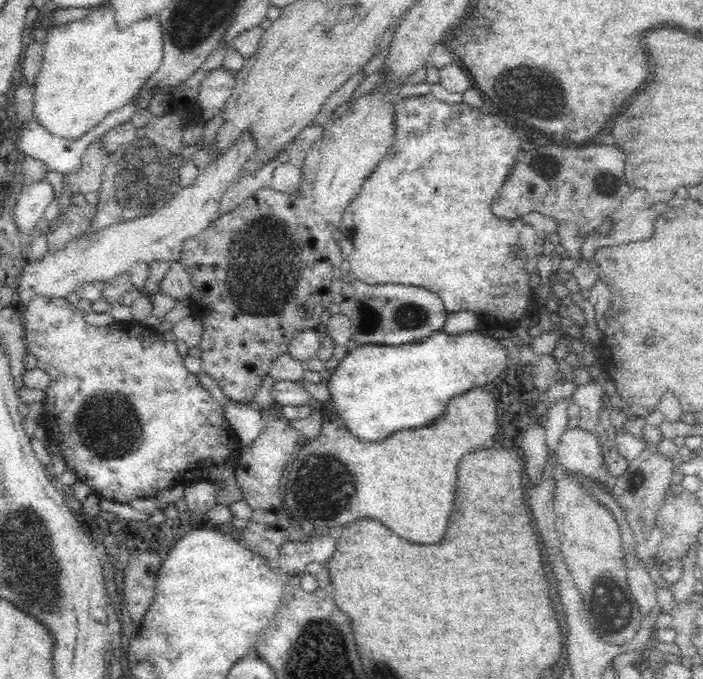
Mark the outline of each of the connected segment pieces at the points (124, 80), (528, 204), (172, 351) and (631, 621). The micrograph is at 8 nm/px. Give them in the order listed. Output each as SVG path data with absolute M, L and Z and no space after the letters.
M98 6L80 20L53 25L45 35L42 70L33 91L34 114L37 122L52 134L67 139L82 136L82 133L102 122L112 112L120 111L120 108L132 102L142 85L162 66L164 60L164 35L159 12L120 27L116 23L114 8Z
M570 144L568 146L534 146L524 152L526 158L511 170L498 196L494 196L492 212L500 218L518 219L531 213L546 216L556 224L556 233L565 258L578 261L580 244L588 232L600 226L615 212L632 191L624 172L626 154L614 144Z
M42 295L31 296L20 303L25 329L25 348L29 356L35 357L36 368L47 374L49 381L45 388L43 409L40 415L40 424L44 426L46 434L53 440L56 454L64 458L68 469L74 470L79 481L88 485L92 492L100 499L105 498L112 502L127 503L136 498L152 498L158 492L172 487L186 487L192 483L205 481L210 483L215 490L215 503L218 506L232 506L234 502L242 502L244 493L238 485L238 455L244 446L238 437L236 429L228 423L228 417L220 403L200 384L196 374L189 372L184 364L184 357L178 353L175 342L170 342L158 334L153 328L134 319L130 321L113 321L107 326L94 327L84 321L83 312L76 304L68 304L63 297L47 297Z
M568 469L559 471L553 505L559 551L586 605L593 631L602 640L618 645L632 640L642 618L629 589L624 541L612 509L594 495L590 483Z

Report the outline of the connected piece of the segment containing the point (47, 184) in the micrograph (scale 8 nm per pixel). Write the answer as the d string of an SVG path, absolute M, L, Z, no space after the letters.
M42 179L23 187L22 195L15 208L17 222L21 230L23 230L23 236L24 232L28 232L28 230L34 226L34 223L38 222L38 220L44 216L46 207L55 200L55 196L56 190L54 190L54 184L52 184L50 180Z

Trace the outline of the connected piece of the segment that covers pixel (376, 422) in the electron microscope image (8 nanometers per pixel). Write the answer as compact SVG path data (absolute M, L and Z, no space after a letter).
M481 332L451 336L435 333L423 342L404 344L400 347L359 345L348 351L324 381L329 392L327 406L334 408L336 416L358 440L380 442L402 428L430 426L448 406L450 400L474 387L484 387L488 382L500 379L510 362L507 352L499 341Z

